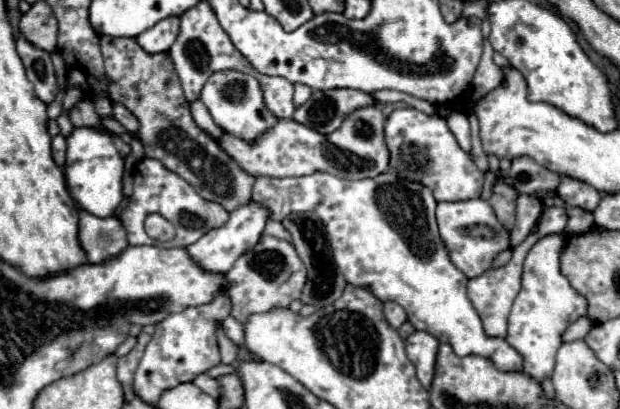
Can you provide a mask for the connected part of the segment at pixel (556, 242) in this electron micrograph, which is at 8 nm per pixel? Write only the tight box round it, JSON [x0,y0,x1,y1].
[507,235,587,381]

